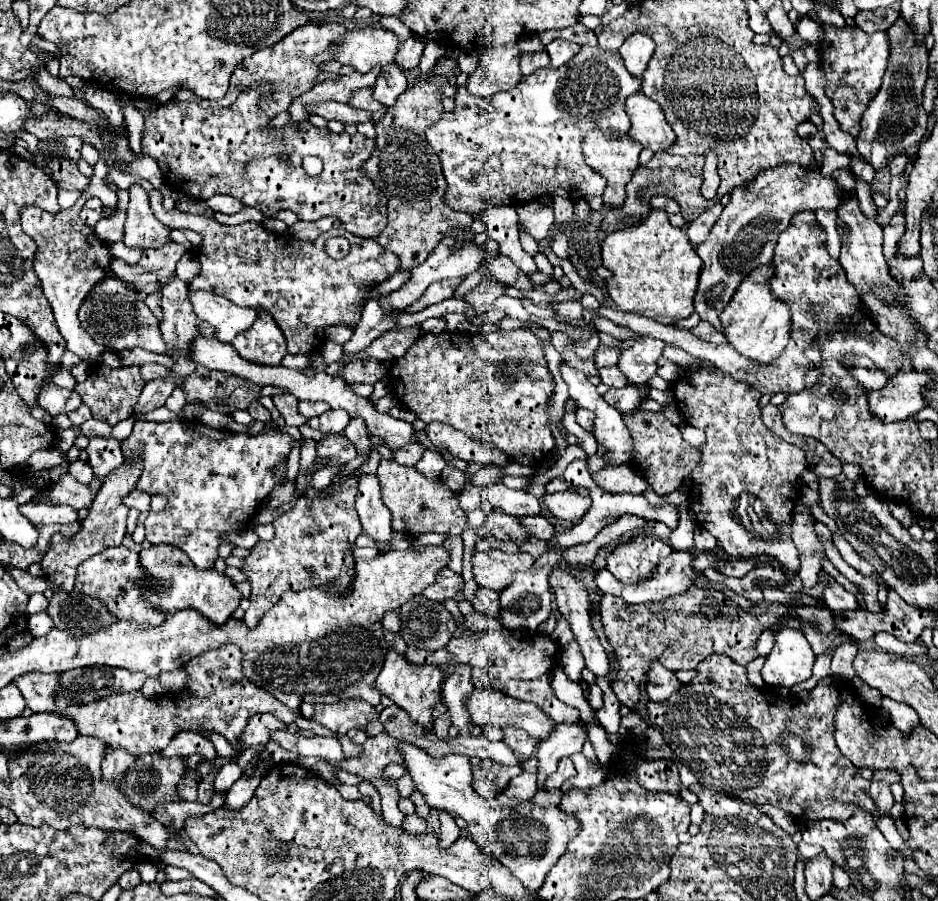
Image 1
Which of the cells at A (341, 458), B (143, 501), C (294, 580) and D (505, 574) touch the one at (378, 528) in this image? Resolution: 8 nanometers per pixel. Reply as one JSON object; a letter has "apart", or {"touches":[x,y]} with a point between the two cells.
{"A":"apart","B":"apart","C":{"touches":[355,507]},"D":"apart"}

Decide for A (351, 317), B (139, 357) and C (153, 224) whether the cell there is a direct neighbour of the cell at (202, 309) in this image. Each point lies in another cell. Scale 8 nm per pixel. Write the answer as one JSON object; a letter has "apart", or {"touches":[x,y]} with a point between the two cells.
{"A":{"touches":[226,297]},"B":"apart","C":"apart"}

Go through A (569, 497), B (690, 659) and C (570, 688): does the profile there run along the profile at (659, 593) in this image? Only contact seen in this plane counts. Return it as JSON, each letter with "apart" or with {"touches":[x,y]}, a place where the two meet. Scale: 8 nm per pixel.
{"A":"apart","B":{"touches":[647,601]},"C":"apart"}

